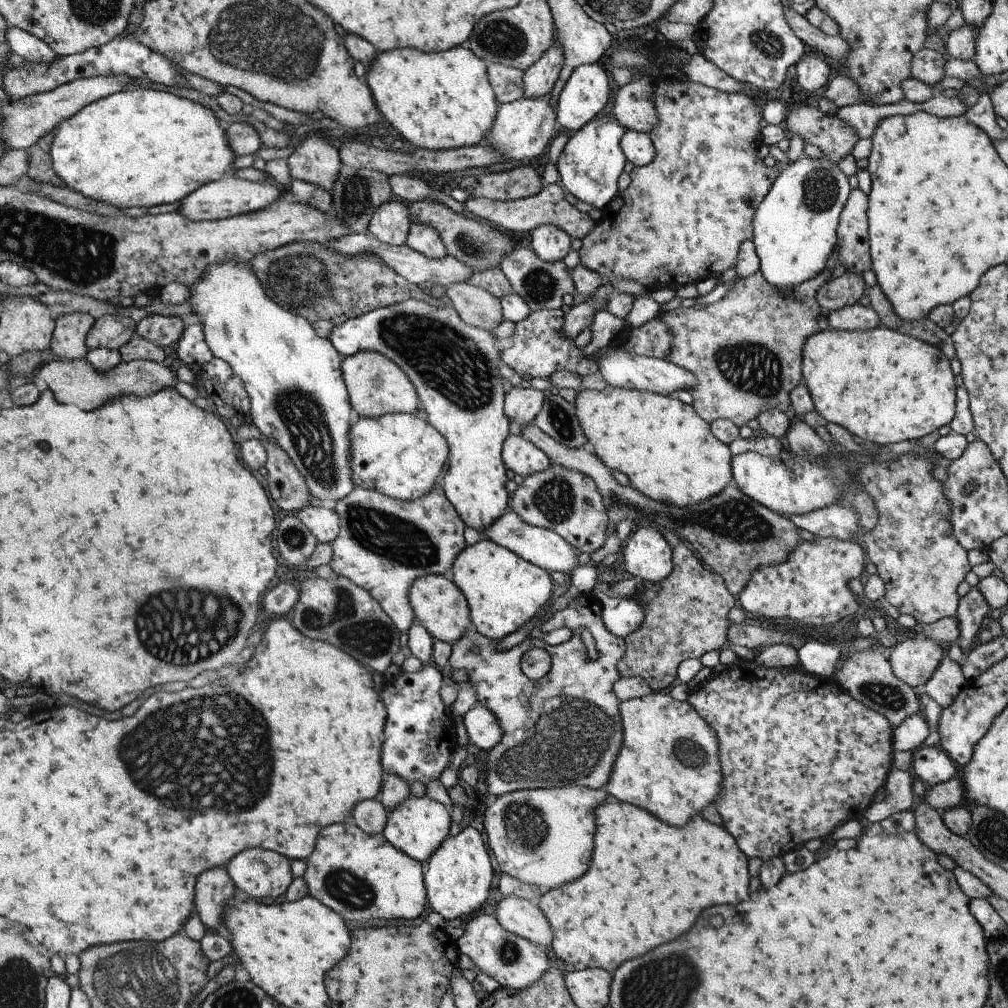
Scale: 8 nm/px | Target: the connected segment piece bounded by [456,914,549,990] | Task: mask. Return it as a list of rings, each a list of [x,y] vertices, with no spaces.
[[[478,914],[472,917],[456,943],[460,954],[466,954],[484,974],[494,978],[503,988],[522,990],[532,986],[549,969],[547,949],[508,932],[495,915]]]

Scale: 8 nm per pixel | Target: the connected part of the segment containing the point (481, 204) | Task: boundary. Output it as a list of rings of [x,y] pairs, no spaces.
[[[550,183],[531,197],[516,199],[515,201],[493,201],[484,197],[470,197],[464,203],[470,216],[486,221],[497,229],[506,232],[530,232],[540,225],[553,224],[565,230],[572,239],[583,239],[597,224],[588,213],[581,212],[574,205],[568,203],[566,190],[559,183]]]

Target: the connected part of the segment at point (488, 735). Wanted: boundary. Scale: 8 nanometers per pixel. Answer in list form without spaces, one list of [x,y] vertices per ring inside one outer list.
[[[476,704],[463,716],[463,723],[469,742],[480,750],[492,750],[501,741],[502,729],[487,706]]]

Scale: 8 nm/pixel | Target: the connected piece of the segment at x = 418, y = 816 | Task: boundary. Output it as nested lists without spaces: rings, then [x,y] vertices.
[[[410,794],[405,801],[388,812],[387,823],[382,832],[384,840],[420,862],[428,860],[448,836],[451,824],[450,813],[443,803],[432,800],[427,795],[418,798]]]

